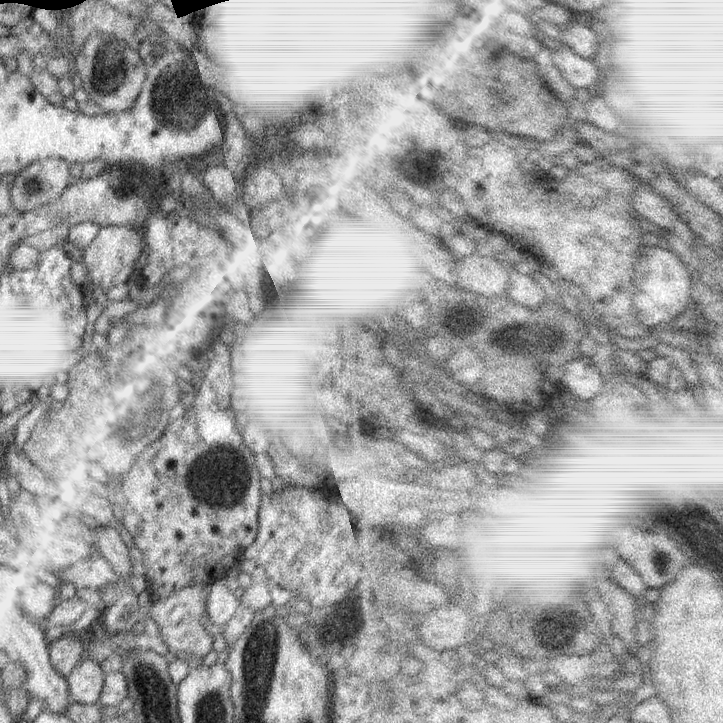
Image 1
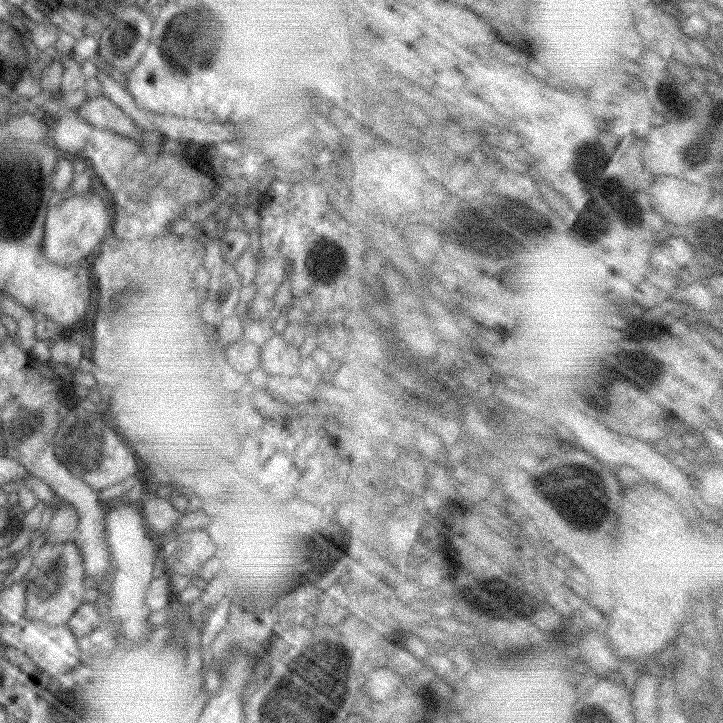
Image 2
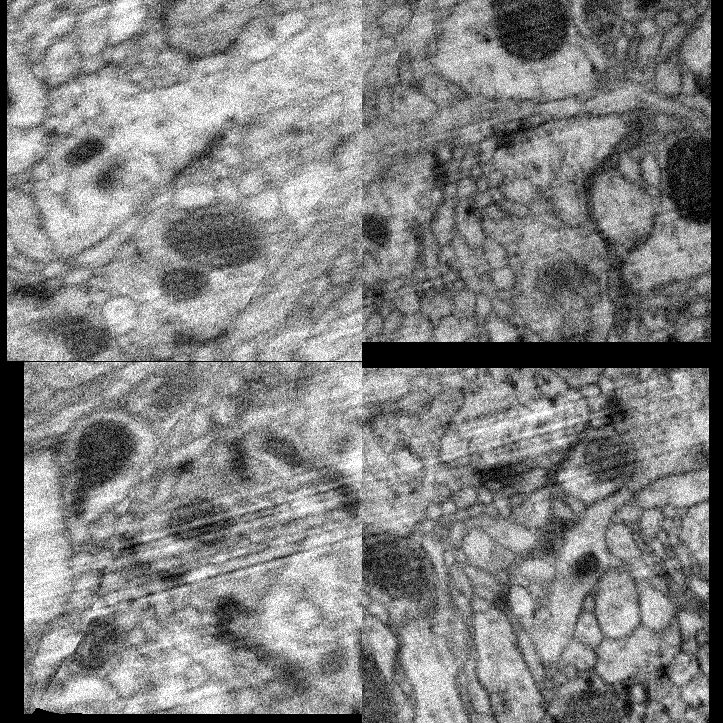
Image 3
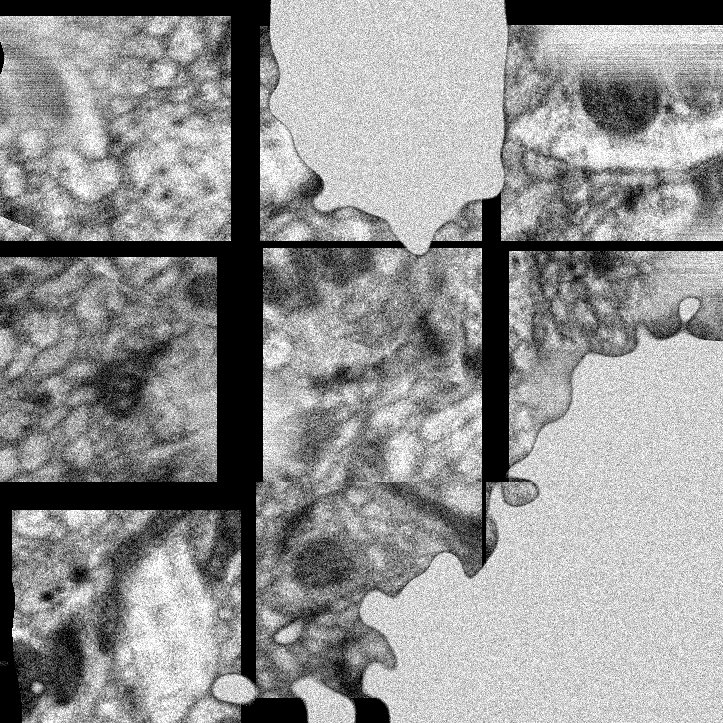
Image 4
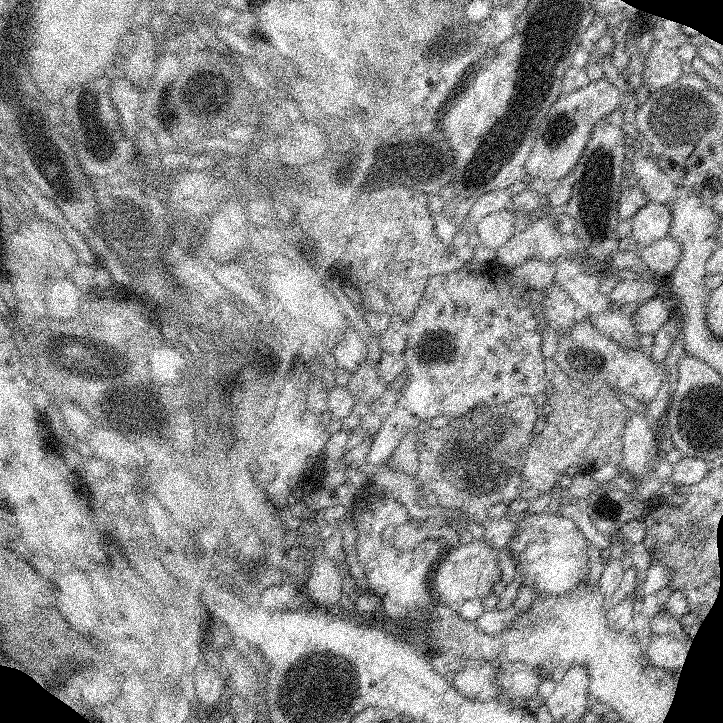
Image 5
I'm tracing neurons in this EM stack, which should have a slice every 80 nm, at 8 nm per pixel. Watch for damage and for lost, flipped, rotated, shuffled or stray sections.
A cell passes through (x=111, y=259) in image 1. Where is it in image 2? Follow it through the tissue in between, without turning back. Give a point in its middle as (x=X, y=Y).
(x=73, y=228)

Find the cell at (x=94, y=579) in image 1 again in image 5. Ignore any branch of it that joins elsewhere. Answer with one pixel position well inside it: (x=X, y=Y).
(x=616, y=325)

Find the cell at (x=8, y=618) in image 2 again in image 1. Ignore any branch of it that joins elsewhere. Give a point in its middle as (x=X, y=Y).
(x=63, y=655)

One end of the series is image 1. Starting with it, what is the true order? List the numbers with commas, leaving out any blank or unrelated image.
1, 5, 4, 3, 2

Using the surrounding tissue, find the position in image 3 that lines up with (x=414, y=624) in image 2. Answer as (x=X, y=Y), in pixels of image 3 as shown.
(x=282, y=554)

